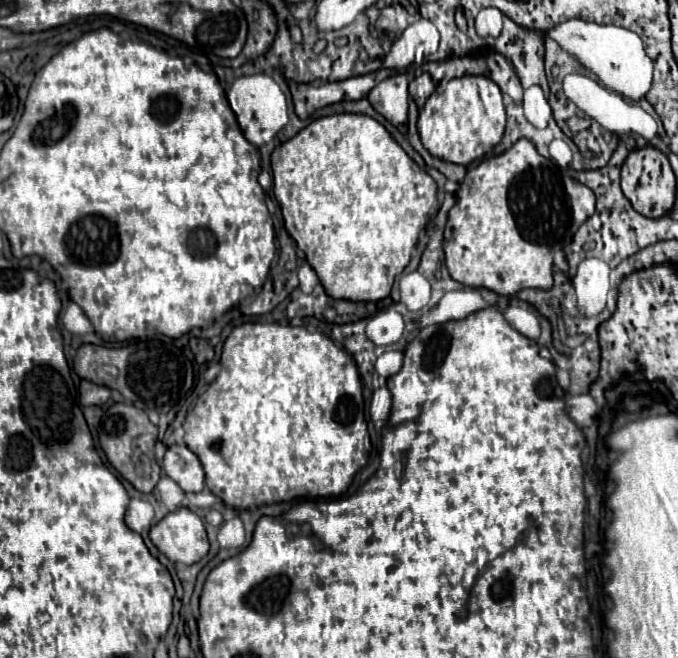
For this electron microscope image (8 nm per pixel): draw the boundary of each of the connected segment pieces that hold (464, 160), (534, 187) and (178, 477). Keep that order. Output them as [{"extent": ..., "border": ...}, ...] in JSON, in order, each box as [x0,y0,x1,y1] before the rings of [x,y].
[{"extent":[419,75,505,165],"border":[[[465,75],[438,85],[419,113],[419,136],[423,147],[437,159],[469,165],[489,153],[505,131],[505,105],[499,87],[489,77]]]},{"extent":[445,139,593,295],"border":[[[519,139],[505,153],[485,159],[467,171],[457,191],[457,205],[449,211],[445,227],[445,267],[465,287],[485,287],[497,295],[515,295],[527,287],[547,291],[553,287],[553,251],[569,245],[575,231],[593,213],[593,191],[563,175],[553,161],[537,153],[529,139]]]},{"extent":[163,445,205,493],"border":[[[173,445],[167,449],[163,471],[179,483],[185,493],[197,493],[205,487],[205,471],[201,461],[187,445]]]}]

